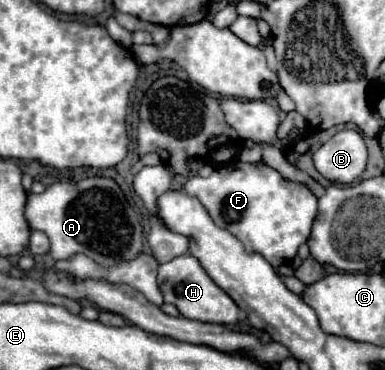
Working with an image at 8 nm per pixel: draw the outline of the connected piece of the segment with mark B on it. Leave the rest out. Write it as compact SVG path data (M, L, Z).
M343 129L313 153L315 169L329 181L353 183L367 167L367 145L359 131Z

